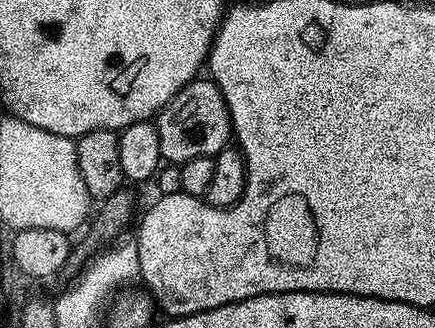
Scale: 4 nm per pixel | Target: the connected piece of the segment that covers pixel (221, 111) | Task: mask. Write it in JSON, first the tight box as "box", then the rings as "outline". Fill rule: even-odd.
{"box":[154,77,233,165],"outline":[[[197,77],[188,83],[160,110],[154,122],[158,129],[161,160],[172,165],[185,163],[194,157],[214,157],[223,147],[229,146],[233,138],[232,118],[226,101],[218,85],[208,77]]]}

